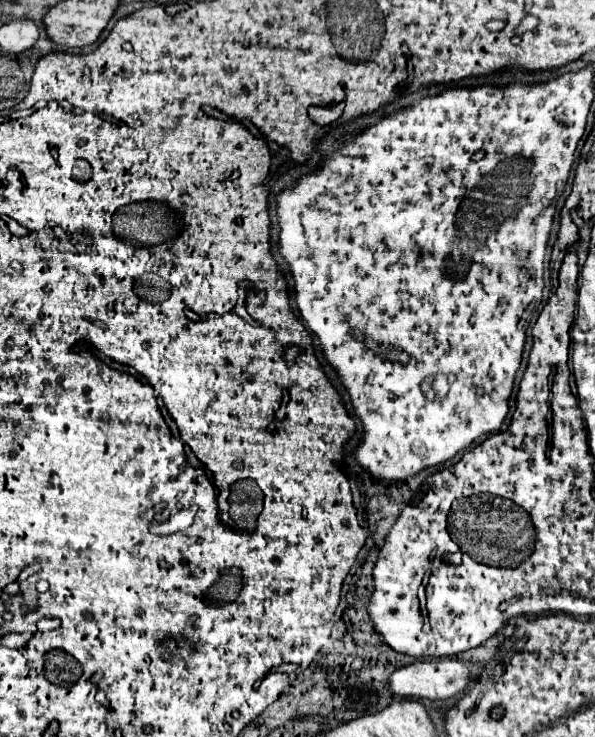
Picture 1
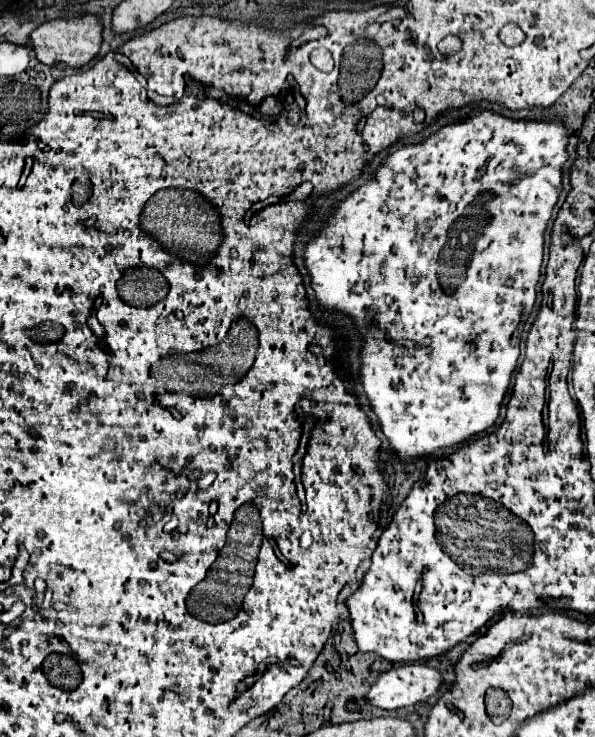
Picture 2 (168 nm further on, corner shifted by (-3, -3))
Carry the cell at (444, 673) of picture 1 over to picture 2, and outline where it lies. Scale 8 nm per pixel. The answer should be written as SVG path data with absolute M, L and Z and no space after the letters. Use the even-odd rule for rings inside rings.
M408 663L382 673L370 687L366 699L382 709L400 709L436 695L442 681L438 669L422 663Z

